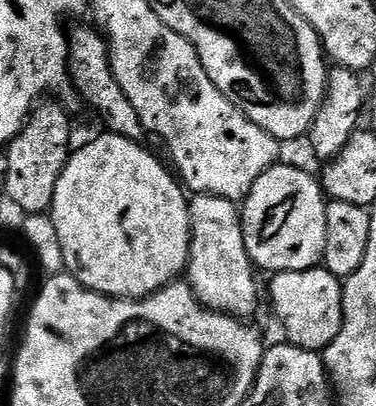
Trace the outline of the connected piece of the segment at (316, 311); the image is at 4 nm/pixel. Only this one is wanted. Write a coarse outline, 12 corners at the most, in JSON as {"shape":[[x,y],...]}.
{"shape":[[329,269],[277,273],[270,295],[287,340],[323,351],[344,322]]}

